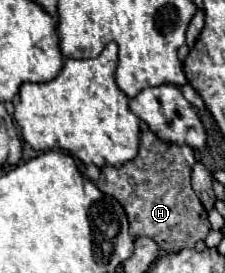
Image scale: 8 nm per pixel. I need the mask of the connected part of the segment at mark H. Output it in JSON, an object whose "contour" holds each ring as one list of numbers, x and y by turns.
{"contour":[[147,130,141,136,139,154,119,168,105,166,97,180,97,188,113,196,125,208,129,234,133,238,147,236,155,240,163,254,179,252,181,248,195,248,209,232,207,212,191,190,193,164,195,152,191,148,167,146]]}

